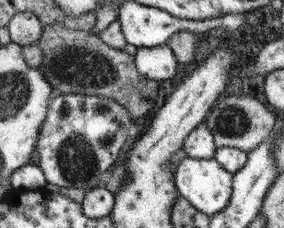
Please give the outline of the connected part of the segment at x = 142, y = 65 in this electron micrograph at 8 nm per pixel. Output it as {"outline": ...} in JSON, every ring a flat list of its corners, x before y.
{"outline":[[168,44,156,48,136,48,134,66,142,78,152,82,164,82,168,78,174,78,178,60]]}

